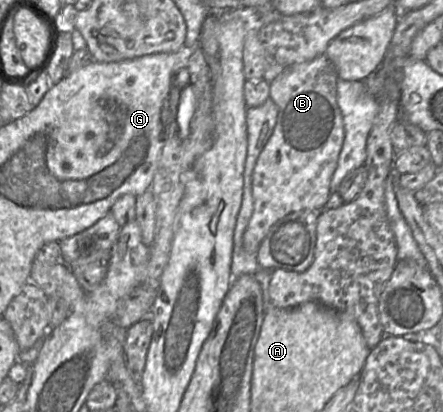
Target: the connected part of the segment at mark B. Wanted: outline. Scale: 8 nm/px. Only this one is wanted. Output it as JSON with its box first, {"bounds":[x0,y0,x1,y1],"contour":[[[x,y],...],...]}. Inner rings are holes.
{"bounds":[243,54,345,253],"contour":[[[324,54],[291,66],[269,83],[270,98],[278,107],[278,117],[252,173],[254,208],[243,235],[245,251],[256,253],[269,229],[288,214],[302,210],[324,210],[345,139],[343,116],[337,102],[338,79],[334,65]]]}

